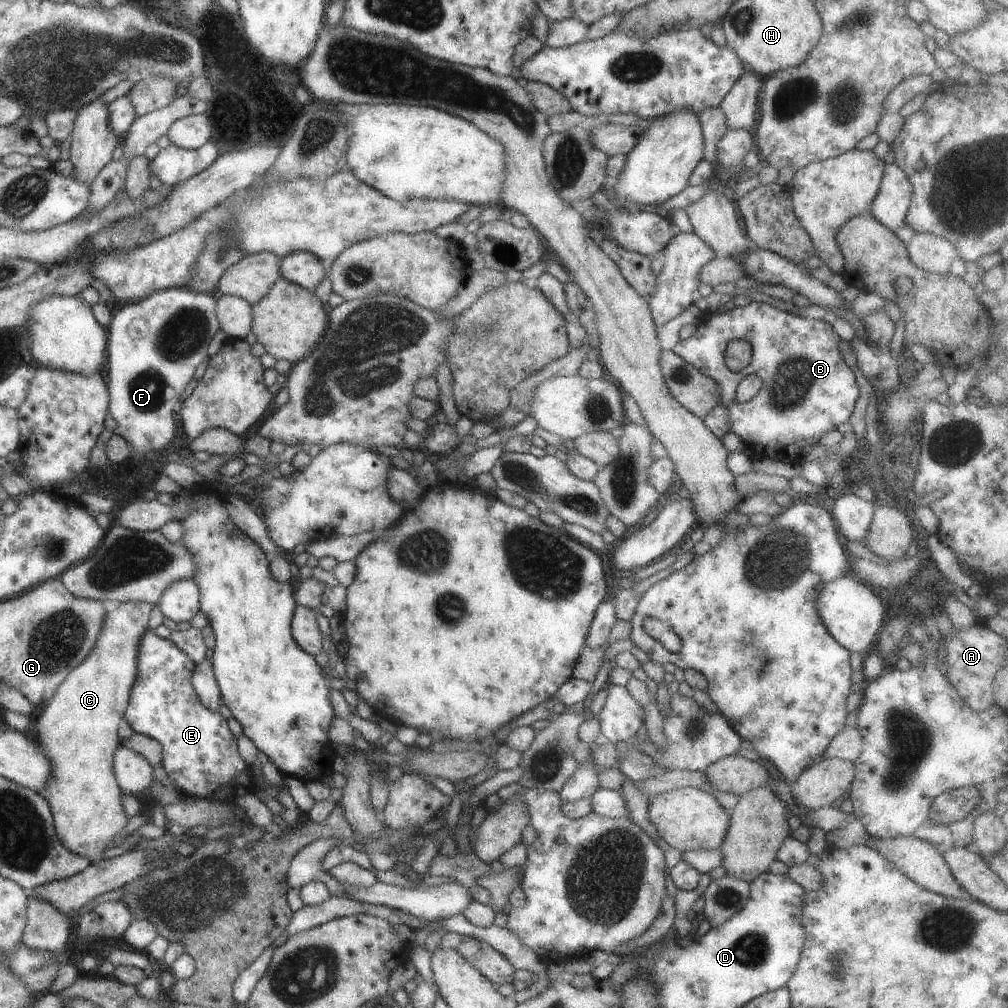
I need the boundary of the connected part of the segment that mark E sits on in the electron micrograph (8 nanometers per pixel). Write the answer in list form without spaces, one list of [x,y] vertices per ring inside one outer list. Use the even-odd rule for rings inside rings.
[[[151,630],[145,631],[138,638],[137,654],[136,678],[134,683],[130,686],[128,701],[125,710],[123,711],[122,718],[126,720],[126,723],[129,724],[134,733],[147,735],[149,738],[155,739],[159,742],[162,750],[160,766],[163,767],[164,770],[165,782],[173,783],[178,788],[179,792],[193,799],[199,798],[213,800],[212,798],[217,798],[217,801],[219,802],[224,802],[223,800],[227,800],[227,798],[231,798],[231,796],[239,797],[246,793],[253,792],[255,787],[254,778],[251,775],[249,766],[241,760],[241,757],[235,748],[236,738],[231,734],[229,729],[227,729],[226,720],[223,719],[218,712],[216,713],[211,712],[211,710],[207,710],[207,708],[201,704],[196,692],[193,690],[190,678],[195,663],[182,650],[179,650],[169,639],[159,638],[156,634],[153,634]]]

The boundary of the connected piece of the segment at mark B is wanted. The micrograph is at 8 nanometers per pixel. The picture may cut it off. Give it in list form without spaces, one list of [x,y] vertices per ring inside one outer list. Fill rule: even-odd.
[[[750,301],[723,312],[701,312],[695,326],[695,332],[689,338],[679,339],[672,351],[717,383],[719,403],[726,406],[730,432],[741,438],[750,454],[791,465],[798,463],[802,453],[816,445],[825,431],[848,420],[859,391],[852,370],[839,355],[837,346],[840,338],[829,323],[794,315],[767,303]],[[749,374],[761,380],[761,387],[747,402],[737,402],[735,388]]]

